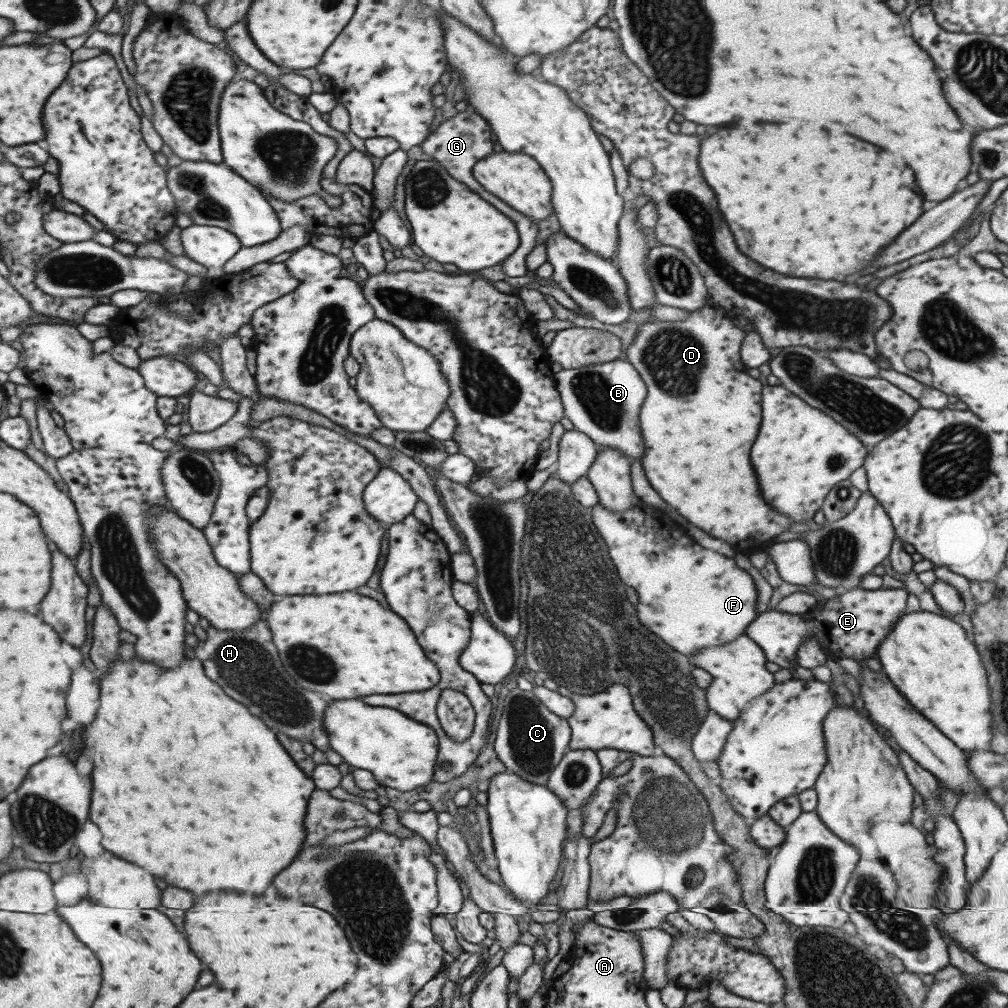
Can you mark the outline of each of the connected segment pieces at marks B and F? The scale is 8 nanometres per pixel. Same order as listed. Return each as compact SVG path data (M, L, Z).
M623 357L601 364L582 368L562 369L553 374L563 416L573 425L575 431L603 448L619 450L629 460L641 460L643 440L638 414L646 396L644 381Z
M636 500L633 508L625 512L609 512L595 504L591 508L591 521L609 546L611 560L623 584L631 586L639 602L635 604L639 622L643 622L653 634L681 654L695 654L701 648L723 646L735 641L745 633L745 628L757 616L757 590L751 576L738 568L733 558L721 556L713 550L705 550L693 544L689 536L671 526L653 528L653 507Z

